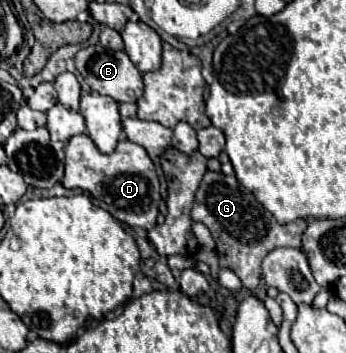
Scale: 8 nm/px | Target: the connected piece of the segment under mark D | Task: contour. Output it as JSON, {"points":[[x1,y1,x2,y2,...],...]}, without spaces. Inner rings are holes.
{"points":[[81,134,73,136,73,140,67,142,65,152,67,158,65,158,63,186,67,190,79,188,89,192,97,202,97,206,105,208,113,218,131,228,143,228,149,232,155,226,161,202,159,176,153,160,149,158,143,146,123,140,117,144,113,154,101,154,95,142,87,134]]}

